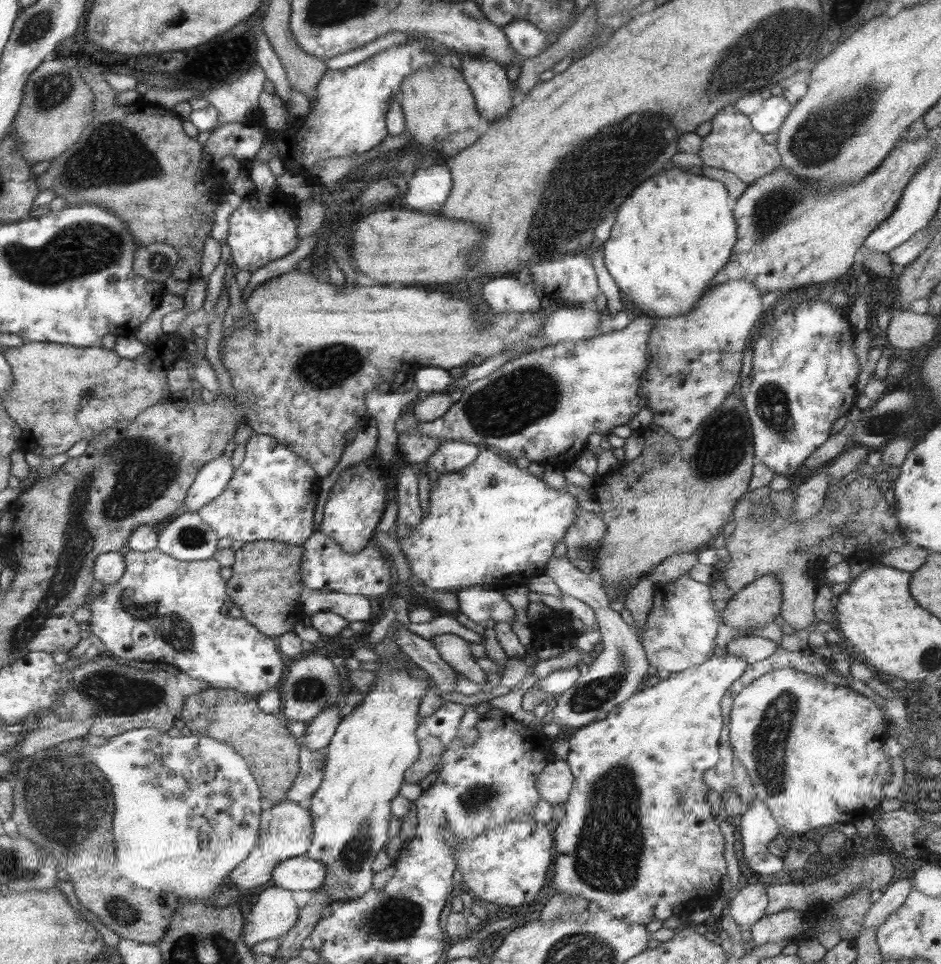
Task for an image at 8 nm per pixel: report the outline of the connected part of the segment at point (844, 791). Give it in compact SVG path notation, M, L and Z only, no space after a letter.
M793 668L773 670L759 676L753 683L745 686L733 700L728 731L728 740L732 744L733 753L736 754L742 768L747 771L751 785L755 789L754 798L765 803L771 817L785 835L807 831L812 833L817 828L829 826L833 823L851 824L867 817L874 817L873 808L882 802L885 795L884 788L888 786L893 776L891 770L889 770L889 764L883 758L883 750L881 750L883 738L885 738L883 712L871 702L871 699L863 698L863 694L857 694L854 690L849 690L849 687L835 686L835 684L825 682L821 677L799 672L799 670Z

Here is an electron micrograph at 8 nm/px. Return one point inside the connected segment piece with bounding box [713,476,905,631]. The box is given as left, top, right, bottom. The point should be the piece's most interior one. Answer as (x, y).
(855, 520)

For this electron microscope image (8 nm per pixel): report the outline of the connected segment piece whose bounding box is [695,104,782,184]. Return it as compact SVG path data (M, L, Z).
M729 104L716 112L710 120L710 125L709 134L701 137L699 150L695 152L703 165L730 172L745 184L756 182L761 176L768 175L780 167L782 157L777 148L763 142L762 134L752 127L748 116L737 110L735 104Z

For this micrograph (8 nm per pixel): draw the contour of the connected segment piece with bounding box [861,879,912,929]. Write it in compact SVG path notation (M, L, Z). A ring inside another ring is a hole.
M898 879L889 883L884 889L881 897L872 903L868 914L865 915L864 922L861 922L863 928L877 928L883 924L883 920L890 914L893 914L912 889L909 879Z

